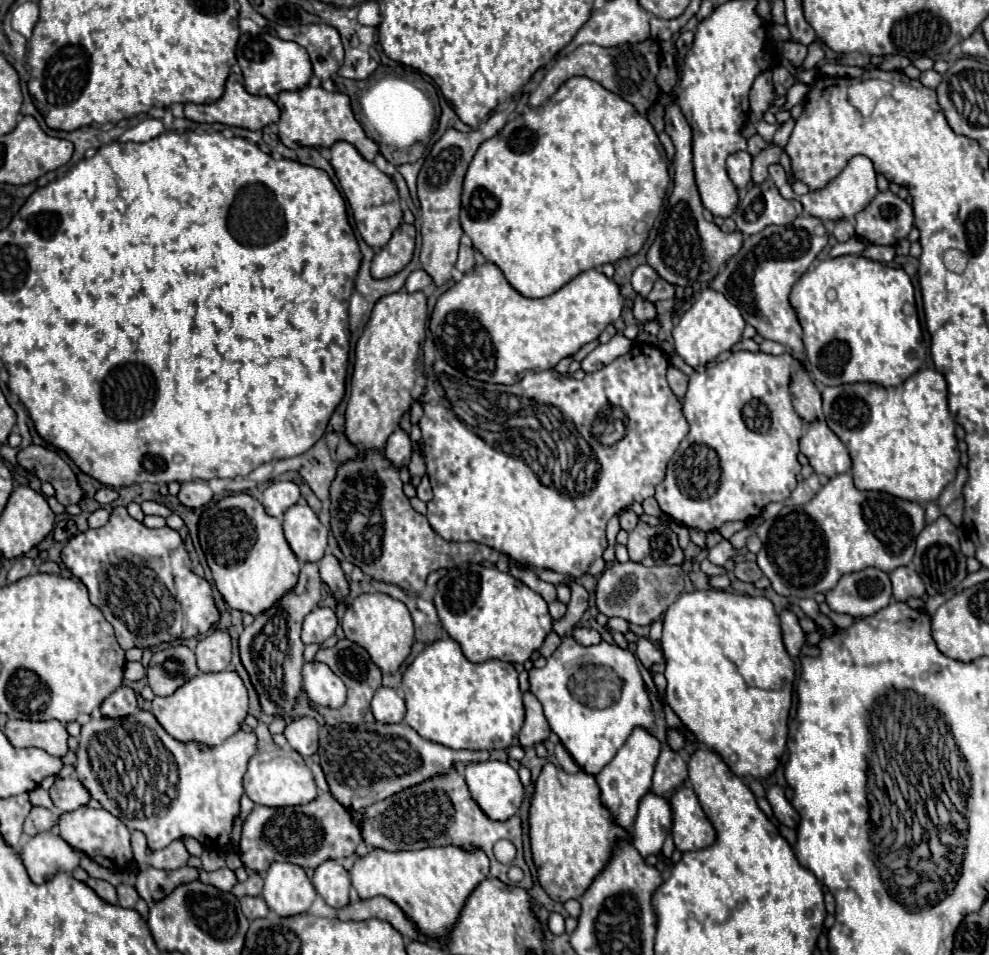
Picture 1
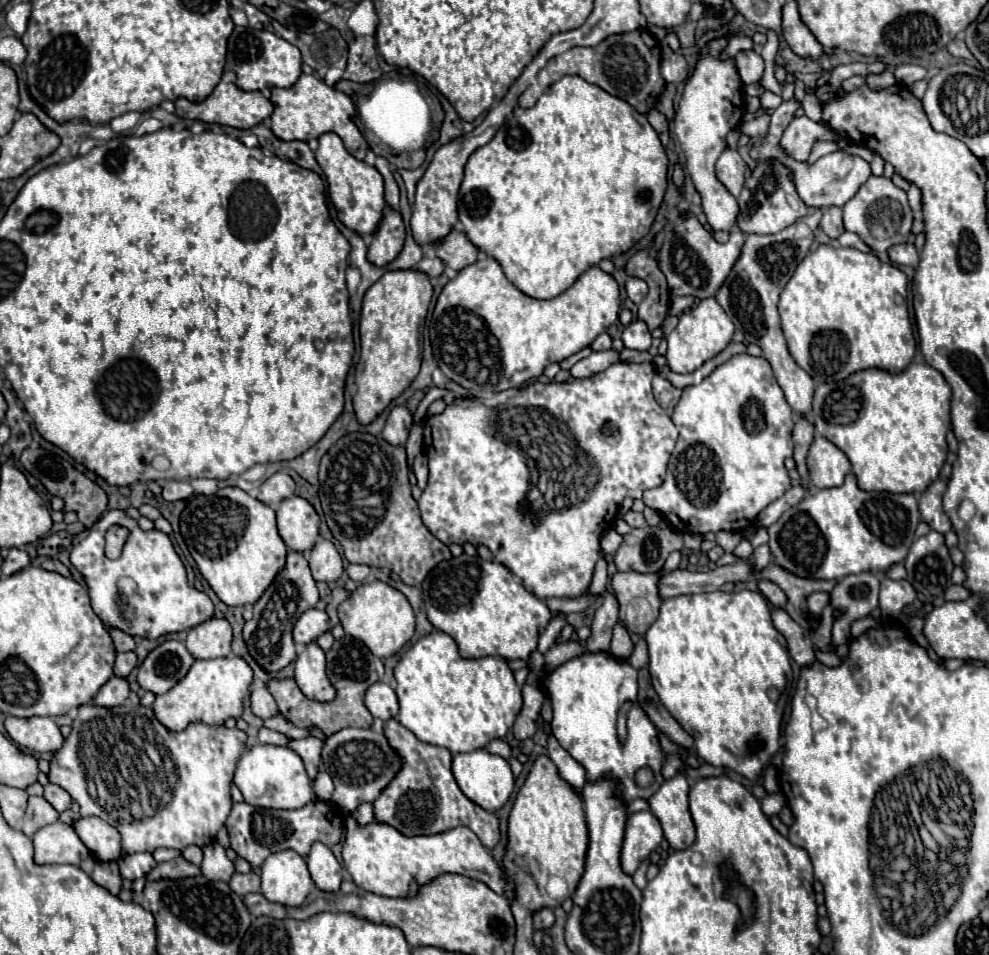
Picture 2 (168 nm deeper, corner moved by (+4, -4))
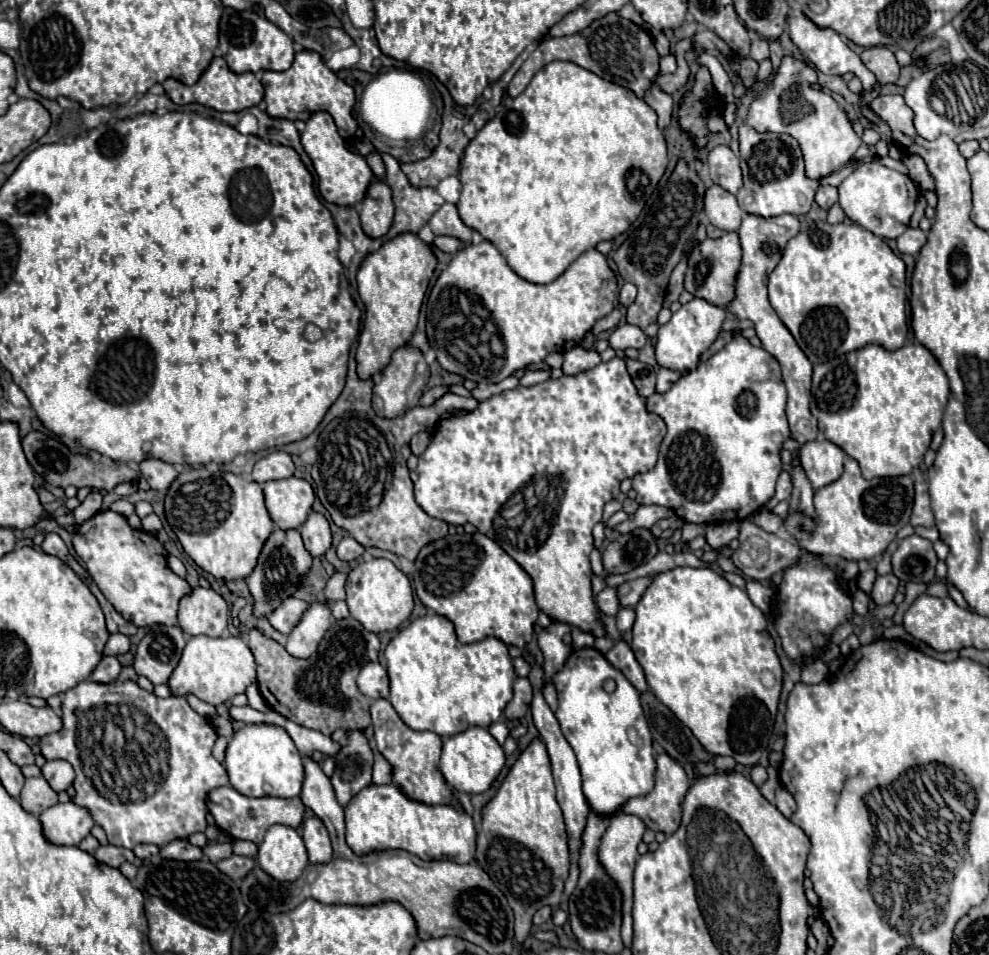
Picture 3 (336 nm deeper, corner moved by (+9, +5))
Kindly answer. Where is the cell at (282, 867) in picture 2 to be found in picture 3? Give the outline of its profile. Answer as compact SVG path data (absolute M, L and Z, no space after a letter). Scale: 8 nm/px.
M271 826L259 846L257 864L277 882L295 882L295 878L309 866L303 838L289 826Z

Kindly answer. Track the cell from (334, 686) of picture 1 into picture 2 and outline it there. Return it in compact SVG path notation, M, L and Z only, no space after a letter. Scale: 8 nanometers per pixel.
M316 641L308 643L306 649L296 657L296 669L294 669L294 679L304 695L316 701L332 701L332 685L328 683L326 677L326 659L324 651Z

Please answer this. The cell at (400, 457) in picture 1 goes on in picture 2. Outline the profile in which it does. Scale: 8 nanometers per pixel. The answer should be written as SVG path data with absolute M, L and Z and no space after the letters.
M396 405L388 419L386 419L386 425L384 425L384 431L382 431L382 437L388 439L388 443L406 443L408 439L408 431L412 427L412 413L406 405Z

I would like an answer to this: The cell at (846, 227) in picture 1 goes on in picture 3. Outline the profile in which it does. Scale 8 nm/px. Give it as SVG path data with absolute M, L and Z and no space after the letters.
M821 186L815 194L815 202L823 208L823 210L829 210L835 202L837 202L837 188L833 186Z

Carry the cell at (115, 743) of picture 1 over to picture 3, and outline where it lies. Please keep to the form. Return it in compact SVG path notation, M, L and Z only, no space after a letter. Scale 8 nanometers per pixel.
M85 680L85 682L77 684L75 688L71 688L63 694L63 728L55 734L43 736L39 740L39 746L41 746L41 754L45 756L45 760L65 760L73 766L73 770L75 770L75 780L73 780L75 796L71 798L71 802L75 802L77 806L87 806L87 810L91 810L91 818L95 818L95 822L105 830L105 834L109 838L109 844L123 846L123 848L135 848L141 842L149 842L149 844L155 844L155 846L165 846L167 842L173 842L175 838L187 838L195 832L205 832L207 814L209 814L207 796L209 796L211 790L229 784L227 770L211 756L211 748L213 748L215 740L217 740L217 730L215 730L213 722L199 716L183 696L157 698L153 692L147 692L147 690L139 688L135 682L97 684L97 682Z

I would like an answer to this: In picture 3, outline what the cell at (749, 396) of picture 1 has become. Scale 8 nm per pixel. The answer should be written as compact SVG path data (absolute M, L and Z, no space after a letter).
M739 336L733 338L729 344L725 344L717 354L713 354L707 362L699 364L697 370L681 376L671 390L667 390L665 394L653 394L651 398L647 398L647 410L659 414L665 424L667 424L667 436L661 444L659 450L659 460L657 466L645 474L637 474L633 478L633 490L637 492L637 502L639 504L659 504L665 508L675 510L675 514L683 520L683 522L697 522L697 524L711 524L711 522L741 522L745 518L749 518L753 512L757 512L773 494L775 494L775 480L781 472L781 446L785 440L789 440L791 432L789 432L789 424L787 424L787 416L785 416L785 402L787 402L787 390L781 378L781 368L777 364L777 360L763 348L755 348L747 342L747 338Z

